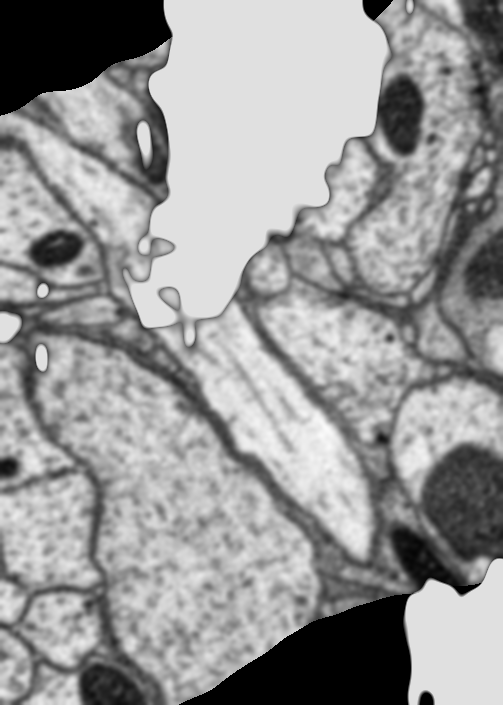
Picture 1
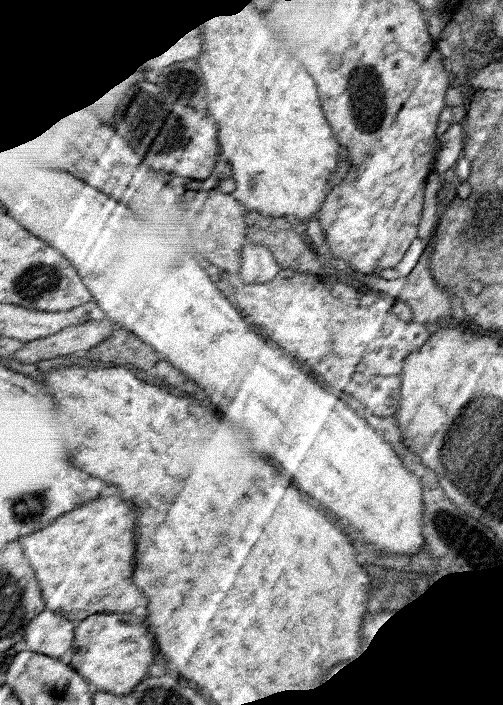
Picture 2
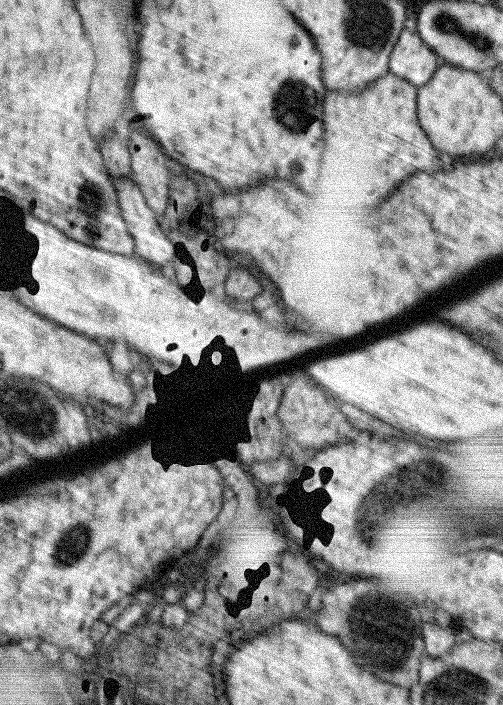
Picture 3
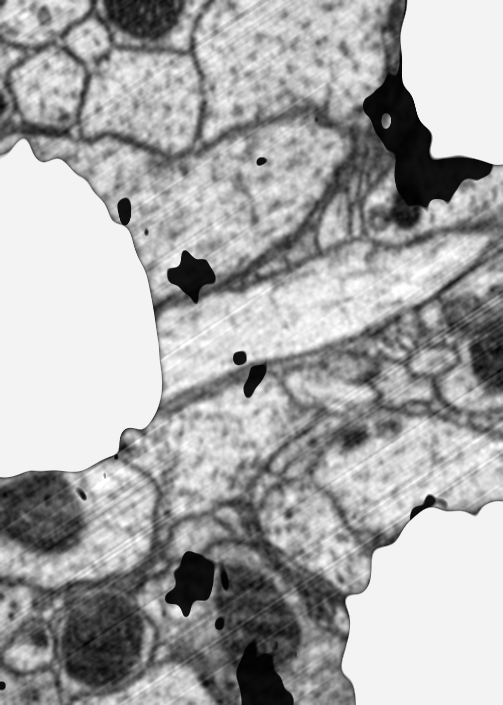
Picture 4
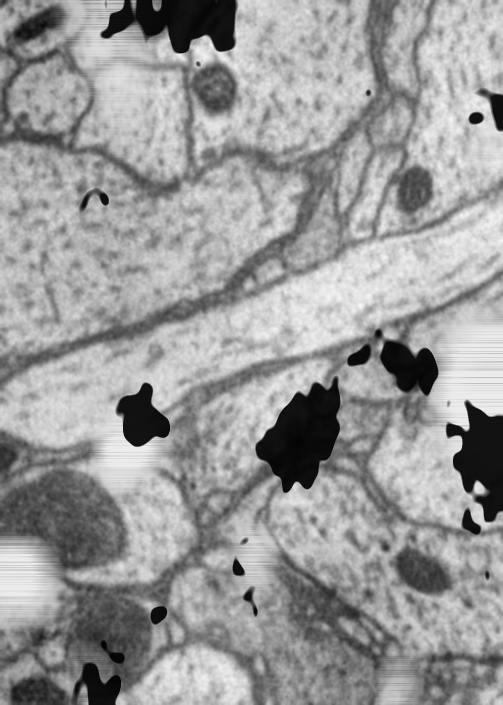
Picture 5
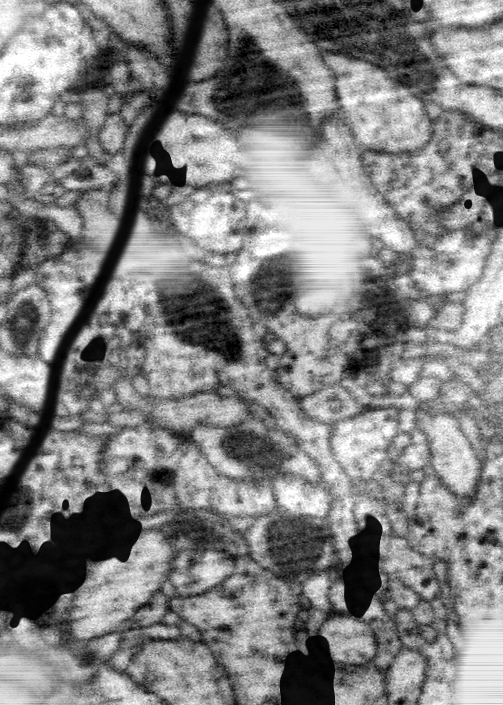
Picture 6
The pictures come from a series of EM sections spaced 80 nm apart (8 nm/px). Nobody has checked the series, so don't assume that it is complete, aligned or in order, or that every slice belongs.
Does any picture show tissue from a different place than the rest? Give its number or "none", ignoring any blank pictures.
6

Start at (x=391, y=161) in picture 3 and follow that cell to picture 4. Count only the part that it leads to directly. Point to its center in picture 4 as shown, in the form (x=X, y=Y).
(x=152, y=97)

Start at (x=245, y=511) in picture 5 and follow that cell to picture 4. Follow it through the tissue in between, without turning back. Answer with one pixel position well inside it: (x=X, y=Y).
(x=189, y=539)

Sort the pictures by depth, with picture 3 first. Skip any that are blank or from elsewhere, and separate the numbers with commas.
3, 5, 2, 1, 4

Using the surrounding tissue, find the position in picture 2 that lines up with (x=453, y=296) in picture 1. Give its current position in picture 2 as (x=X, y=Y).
(x=442, y=265)

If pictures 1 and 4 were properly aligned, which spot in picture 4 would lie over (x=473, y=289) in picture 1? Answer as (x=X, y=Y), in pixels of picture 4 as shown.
(x=245, y=583)

